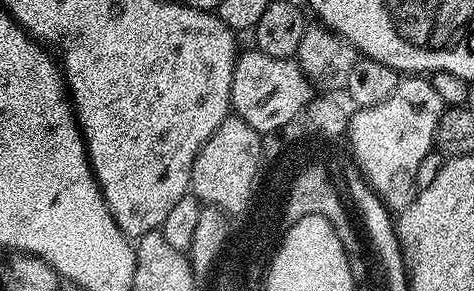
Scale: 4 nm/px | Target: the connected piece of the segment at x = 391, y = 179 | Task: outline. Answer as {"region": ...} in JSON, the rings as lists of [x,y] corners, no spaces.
{"region":[[[406,77],[380,101],[380,105],[371,107],[359,107],[350,116],[350,124],[346,130],[345,138],[350,139],[350,151],[358,162],[364,178],[370,182],[370,187],[379,195],[381,206],[397,213],[405,209],[420,190],[418,183],[418,170],[422,162],[430,155],[430,150],[435,150],[434,135],[438,131],[438,122],[442,119],[444,104],[440,93],[431,85],[426,77]]]}

